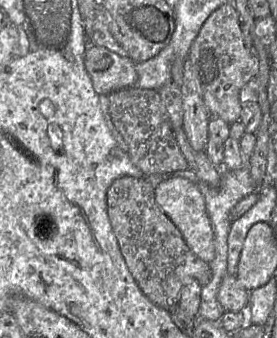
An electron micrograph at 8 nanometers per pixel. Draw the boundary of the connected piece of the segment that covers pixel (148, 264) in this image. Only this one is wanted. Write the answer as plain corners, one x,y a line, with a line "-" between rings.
123,176
108,188
107,213
126,265
144,295
156,306
172,310
182,289
196,281
202,287
211,279
209,264
187,246
180,231
161,210
152,185
144,178

